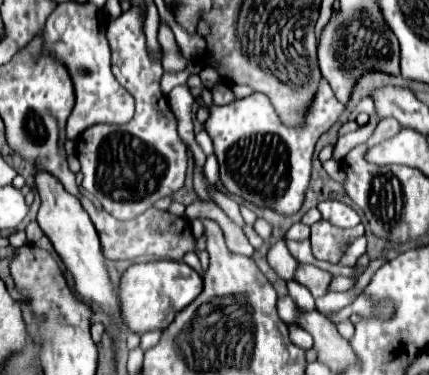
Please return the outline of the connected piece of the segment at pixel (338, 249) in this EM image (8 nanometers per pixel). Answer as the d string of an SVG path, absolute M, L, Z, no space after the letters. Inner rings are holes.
M319 220L317 224L311 226L311 248L313 256L317 260L327 260L327 262L339 262L341 256L345 254L347 246L363 234L363 224L343 230L327 220Z

